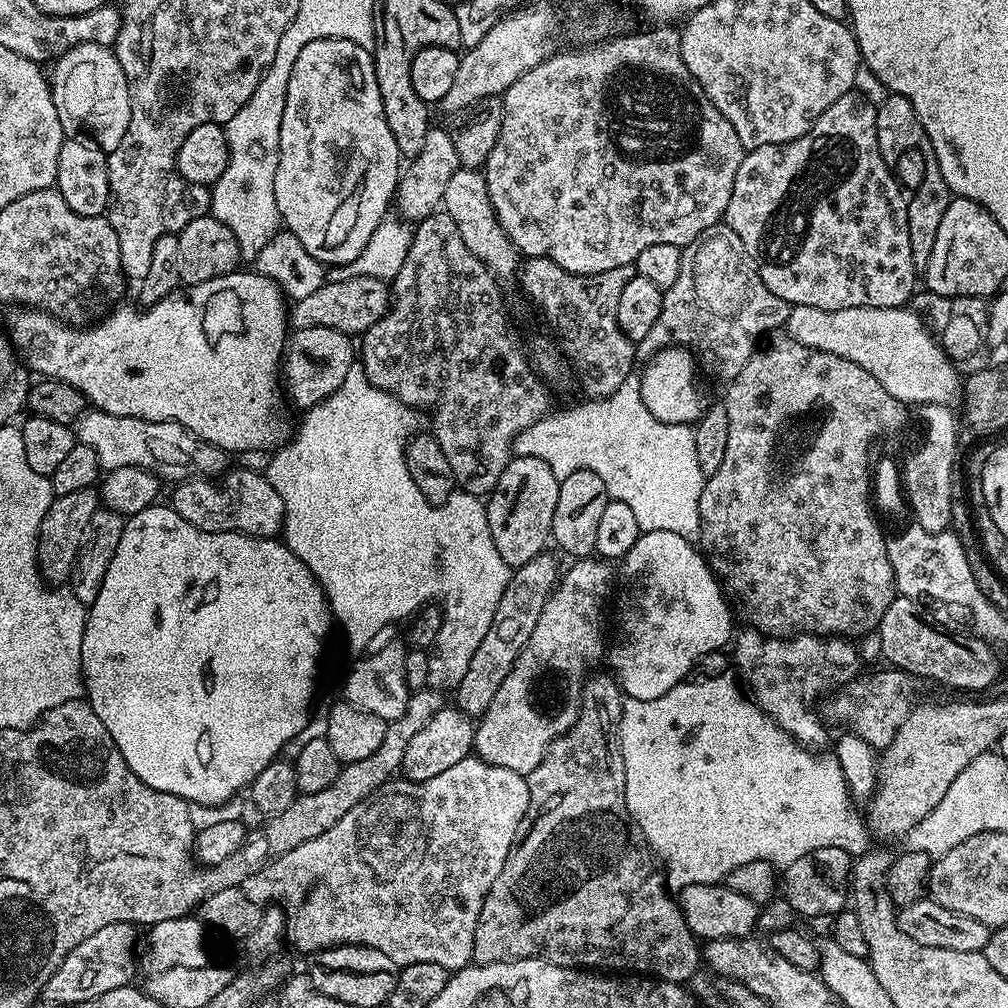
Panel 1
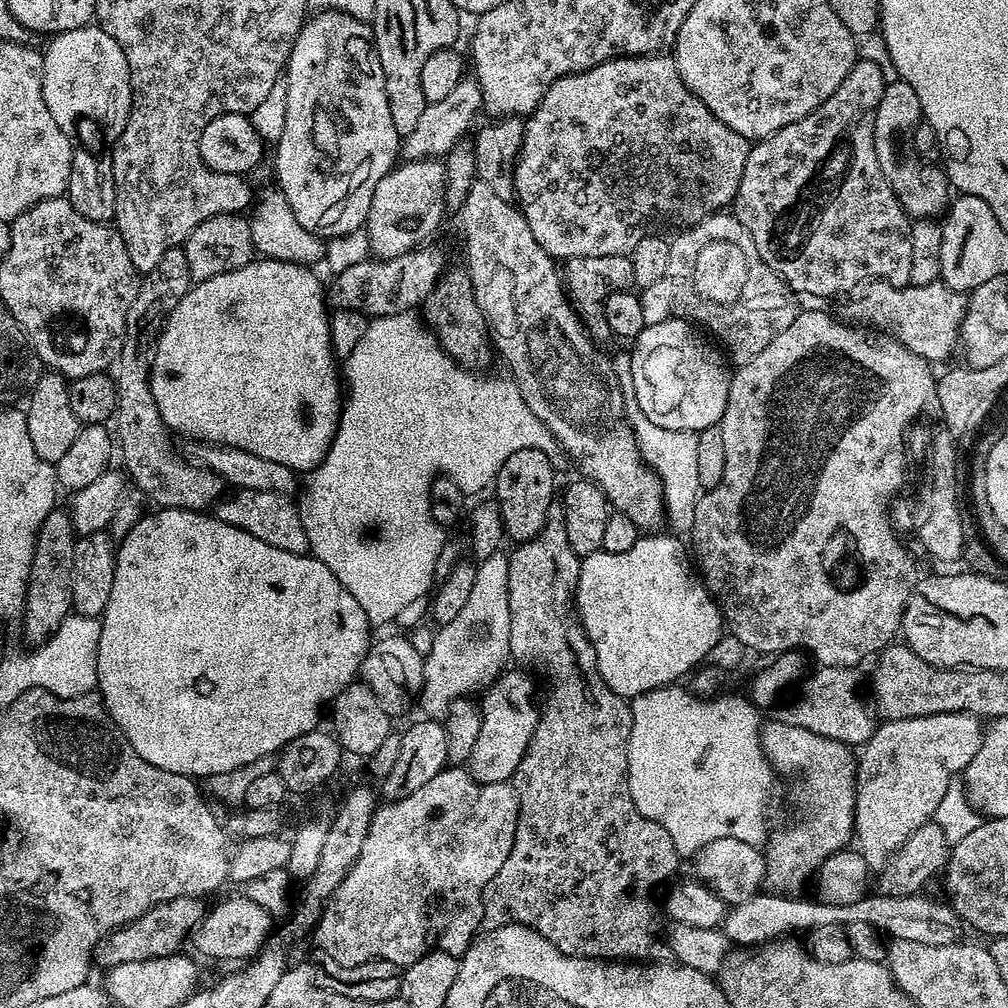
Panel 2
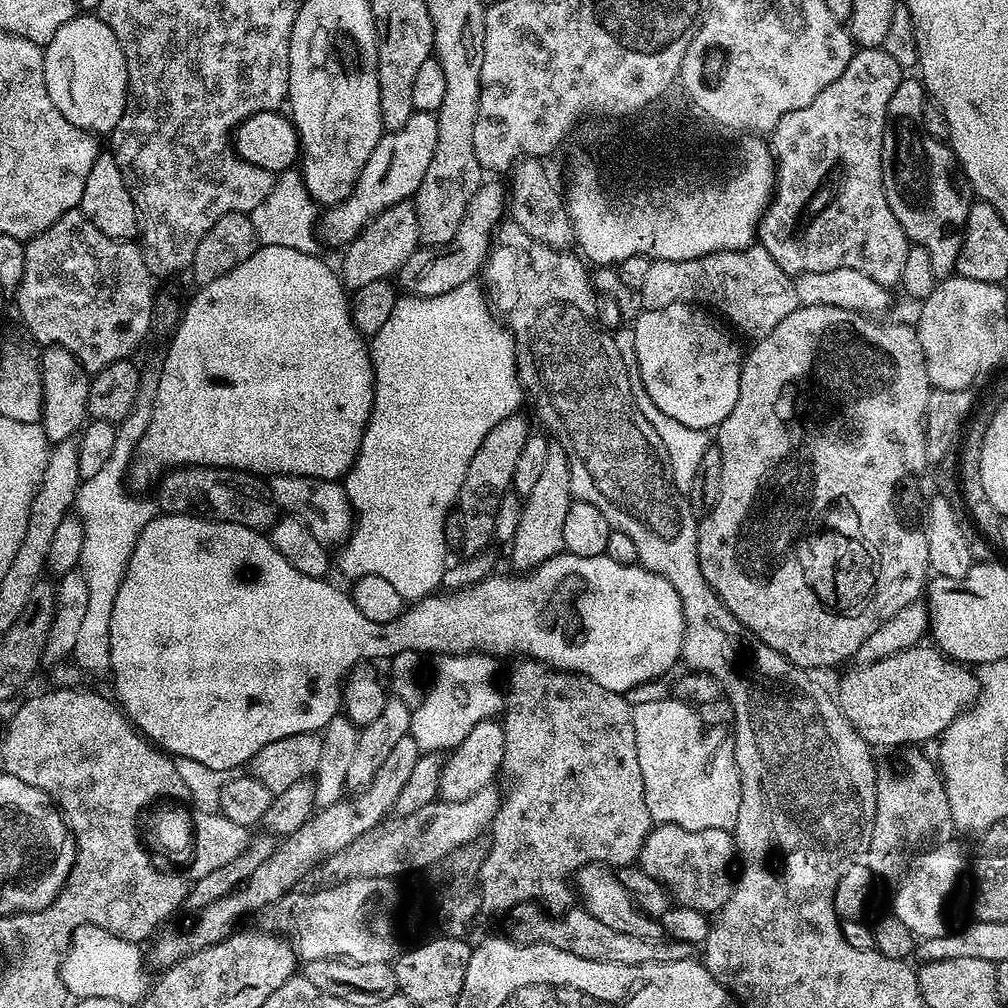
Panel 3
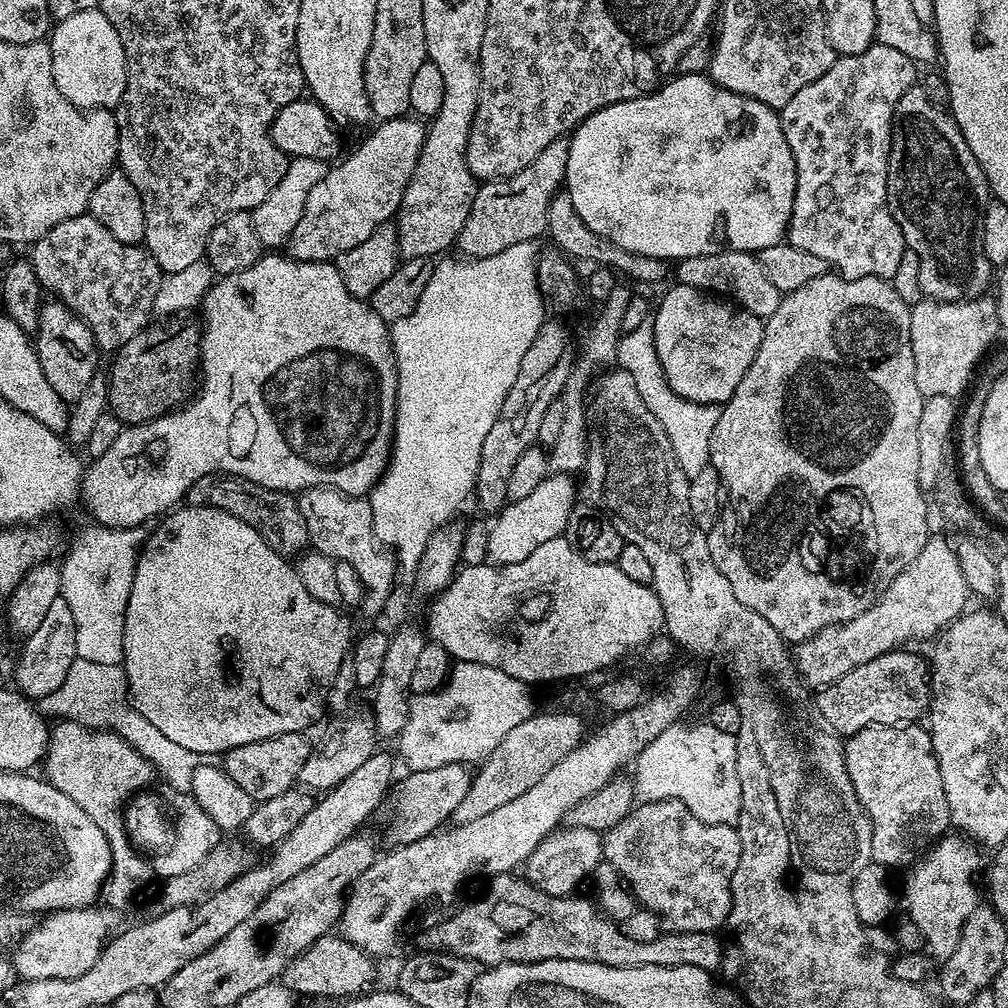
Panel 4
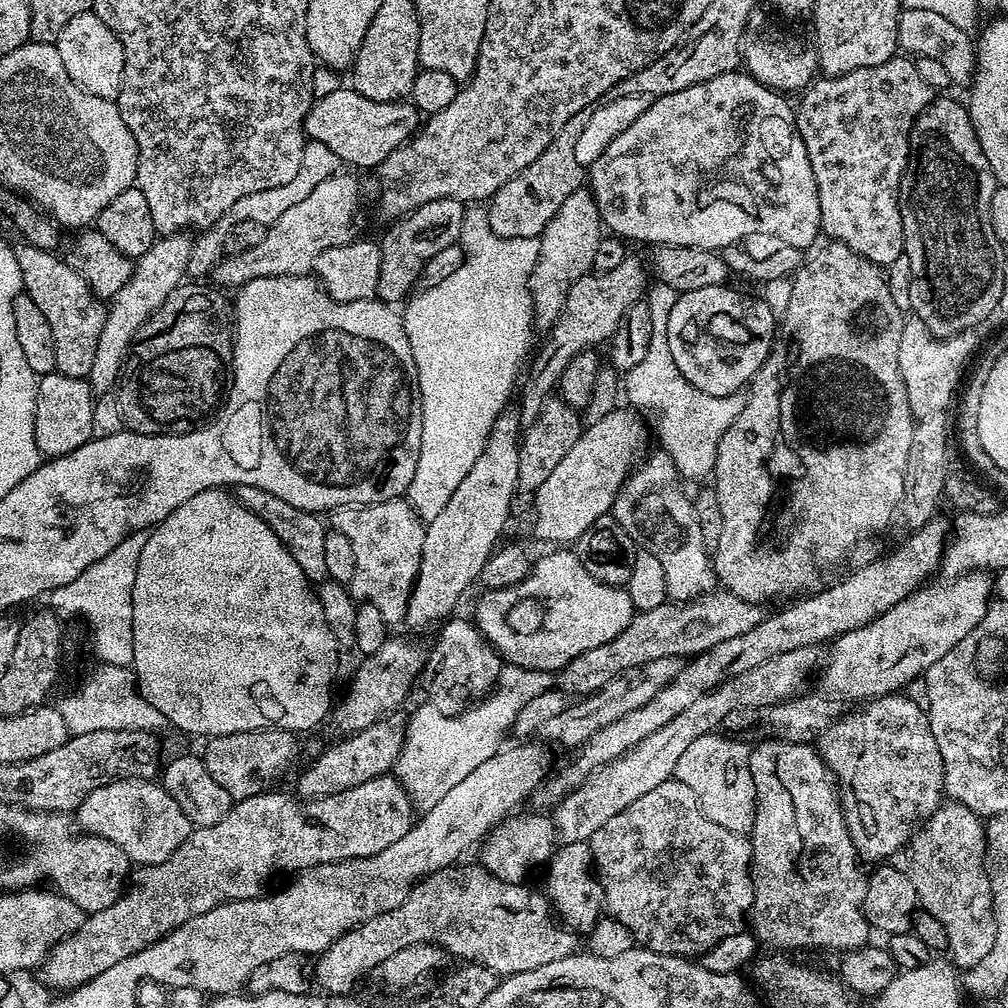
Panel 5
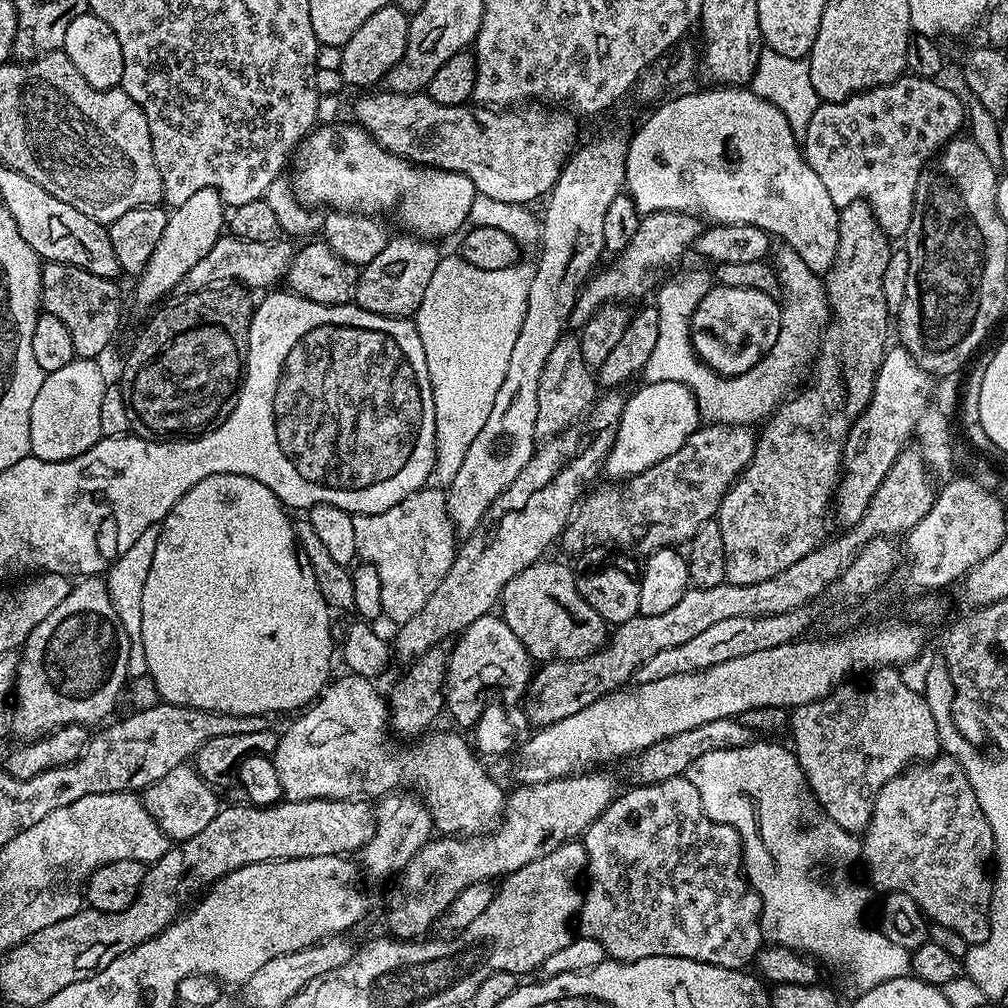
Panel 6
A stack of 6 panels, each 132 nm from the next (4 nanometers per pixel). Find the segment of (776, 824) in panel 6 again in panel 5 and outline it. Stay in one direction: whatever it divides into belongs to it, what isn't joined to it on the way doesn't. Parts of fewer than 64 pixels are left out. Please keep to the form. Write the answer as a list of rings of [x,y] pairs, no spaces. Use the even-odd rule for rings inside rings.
[[[709,734],[690,742],[682,758],[678,758],[675,779],[686,782],[686,786],[694,790],[700,808],[710,822],[718,822],[718,826],[726,826],[726,830],[747,833],[756,817],[758,797],[748,769],[749,745],[736,740],[739,739],[726,734]]]

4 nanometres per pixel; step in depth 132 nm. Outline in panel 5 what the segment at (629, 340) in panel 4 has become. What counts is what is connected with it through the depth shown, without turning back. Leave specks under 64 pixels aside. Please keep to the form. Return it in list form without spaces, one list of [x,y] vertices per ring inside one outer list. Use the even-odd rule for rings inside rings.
[[[659,282],[653,283],[647,289],[646,299],[650,306],[650,342],[648,349],[644,352],[644,357],[629,372],[623,373],[622,392],[623,395],[624,392],[628,395],[627,403],[633,409],[644,414],[649,412],[656,419],[656,436],[660,439],[659,447],[672,459],[677,473],[687,481],[686,479],[696,480],[699,476],[711,477],[713,475],[718,442],[722,438],[722,434],[732,425],[734,418],[738,418],[744,405],[744,396],[740,394],[735,396],[702,394],[702,390],[690,386],[690,382],[686,378],[682,378],[678,366],[674,366],[674,358],[670,358],[670,344],[666,342],[666,322],[670,318],[670,310],[674,310],[677,295],[678,293],[670,286]]]

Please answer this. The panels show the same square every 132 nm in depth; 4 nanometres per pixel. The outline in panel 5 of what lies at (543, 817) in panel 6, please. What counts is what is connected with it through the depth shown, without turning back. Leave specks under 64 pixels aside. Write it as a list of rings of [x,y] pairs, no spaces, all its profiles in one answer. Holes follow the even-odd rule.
[[[802,646],[798,650],[778,654],[778,658],[770,658],[754,666],[754,670],[746,670],[746,674],[738,674],[722,682],[713,692],[702,694],[702,698],[698,698],[688,709],[682,710],[682,714],[670,718],[662,730],[654,730],[654,734],[650,734],[650,738],[642,738],[638,746],[626,750],[610,763],[595,768],[573,792],[569,792],[555,805],[554,823],[559,839],[564,842],[591,841],[594,830],[599,830],[606,822],[610,822],[614,814],[622,814],[622,810],[638,802],[642,794],[650,794],[654,786],[662,786],[662,782],[673,779],[678,758],[682,758],[682,753],[689,748],[690,742],[715,733],[723,725],[726,714],[733,710],[763,710],[771,704],[791,700],[803,689],[800,687],[807,682],[808,675],[817,671],[821,660],[819,647]]]

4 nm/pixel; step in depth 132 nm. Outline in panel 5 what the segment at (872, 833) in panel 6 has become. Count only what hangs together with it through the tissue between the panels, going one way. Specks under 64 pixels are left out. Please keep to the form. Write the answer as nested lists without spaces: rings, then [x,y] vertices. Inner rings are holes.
[[[941,803],[923,821],[898,853],[898,866],[914,882],[919,907],[934,912],[946,930],[947,955],[957,969],[982,962],[994,947],[994,910],[986,867],[988,837],[986,824],[966,806]]]

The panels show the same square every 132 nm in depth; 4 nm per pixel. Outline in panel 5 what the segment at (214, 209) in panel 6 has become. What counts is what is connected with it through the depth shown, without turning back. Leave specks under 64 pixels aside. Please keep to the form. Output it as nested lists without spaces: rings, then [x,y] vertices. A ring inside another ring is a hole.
[[[188,234],[165,236],[157,239],[156,243],[150,246],[150,250],[146,250],[146,254],[142,254],[139,260],[133,263],[132,277],[128,279],[126,286],[122,286],[122,290],[118,290],[118,294],[112,297],[104,314],[98,350],[94,350],[94,362],[90,366],[90,374],[86,377],[93,393],[108,394],[115,389],[136,332],[149,320],[152,312],[158,310],[158,306],[162,306],[166,298],[170,298],[172,291],[185,283],[193,241],[193,237]]]

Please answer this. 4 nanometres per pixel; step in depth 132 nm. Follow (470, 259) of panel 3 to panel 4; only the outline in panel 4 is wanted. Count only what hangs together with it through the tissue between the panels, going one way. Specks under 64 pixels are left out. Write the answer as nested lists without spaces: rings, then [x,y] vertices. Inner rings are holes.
[[[561,138],[550,142],[530,166],[518,170],[513,176],[501,180],[481,183],[476,189],[476,197],[470,206],[470,214],[460,231],[458,248],[468,258],[481,260],[494,254],[502,254],[510,246],[527,240],[539,241],[548,230],[550,202],[564,188],[568,140]]]

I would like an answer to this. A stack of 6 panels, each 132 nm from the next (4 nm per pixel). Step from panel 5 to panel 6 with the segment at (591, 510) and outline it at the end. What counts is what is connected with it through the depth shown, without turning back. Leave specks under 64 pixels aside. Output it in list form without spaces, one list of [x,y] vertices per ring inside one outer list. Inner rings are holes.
[[[646,382],[630,398],[625,399],[619,426],[616,428],[615,442],[608,451],[604,463],[605,475],[611,479],[628,479],[645,472],[675,450],[700,426],[701,415],[693,392],[678,382]]]

